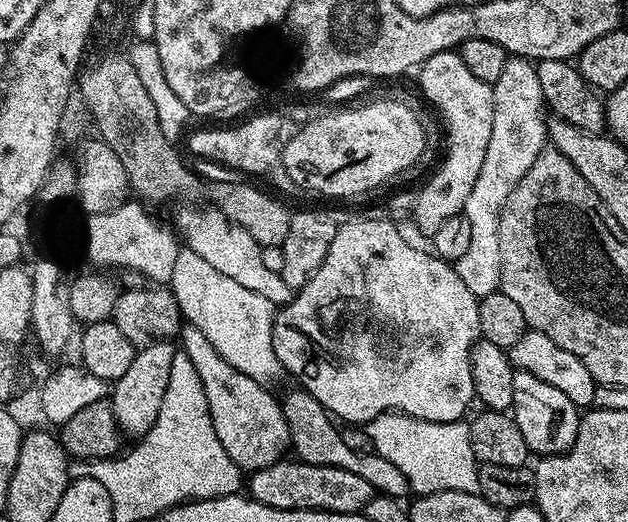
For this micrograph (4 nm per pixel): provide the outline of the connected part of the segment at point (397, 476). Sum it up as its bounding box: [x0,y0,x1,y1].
[281,390,409,500]

